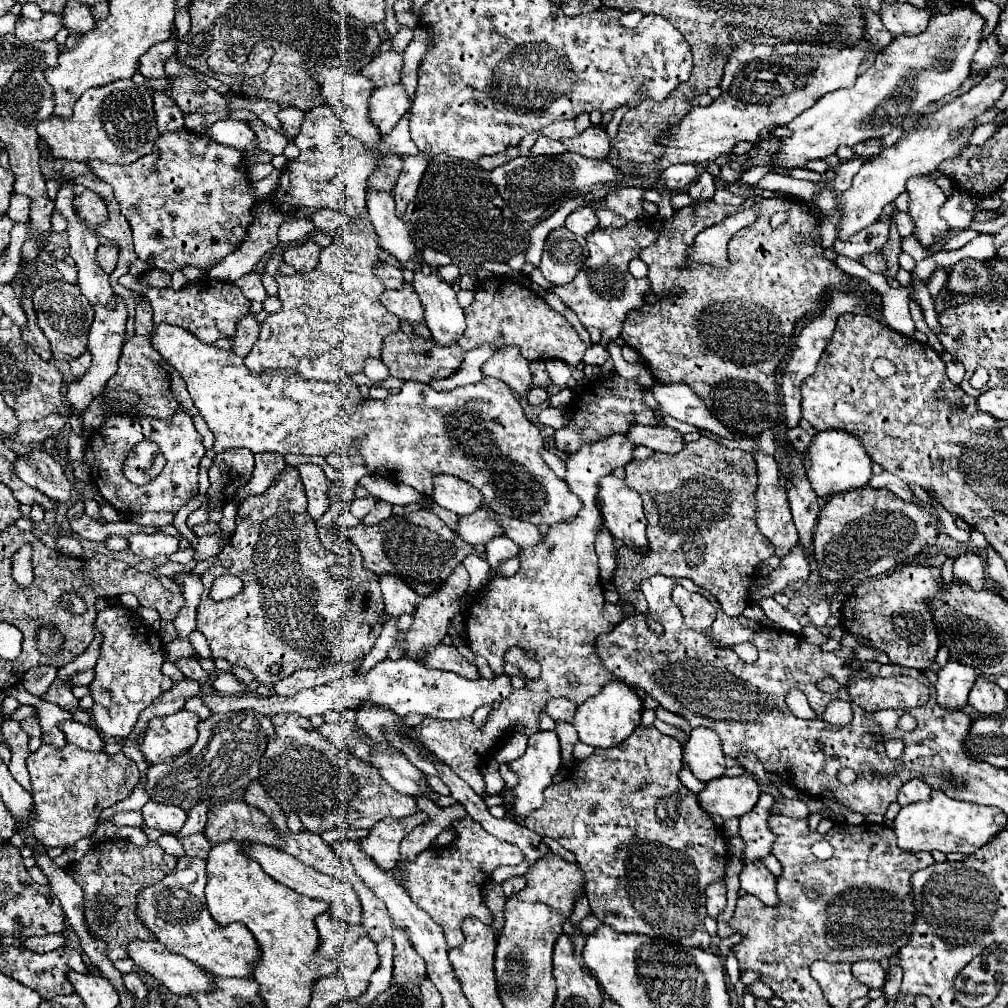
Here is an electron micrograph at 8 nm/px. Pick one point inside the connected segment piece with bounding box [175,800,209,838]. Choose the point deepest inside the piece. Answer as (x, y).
(197, 819)

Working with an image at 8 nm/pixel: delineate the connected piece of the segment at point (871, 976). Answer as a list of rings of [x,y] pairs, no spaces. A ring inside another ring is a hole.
[[[869,960],[855,962],[851,966],[851,972],[867,988],[883,988],[885,984],[885,970],[881,968],[879,962],[869,962]]]

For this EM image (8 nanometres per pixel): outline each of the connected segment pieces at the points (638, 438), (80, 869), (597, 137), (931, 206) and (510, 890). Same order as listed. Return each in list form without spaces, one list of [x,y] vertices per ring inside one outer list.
[[[635,426],[631,428],[629,438],[639,446],[665,454],[677,454],[685,446],[683,434],[669,426]]]
[[[113,838],[105,842],[97,842],[91,850],[67,868],[67,874],[83,888],[83,918],[91,936],[103,940],[107,944],[107,958],[119,960],[127,958],[127,942],[131,940],[155,940],[155,934],[143,926],[143,922],[135,916],[137,910],[137,894],[163,880],[177,864],[175,856],[165,854],[157,844],[135,846],[127,840]]]
[[[589,126],[583,134],[563,140],[563,144],[567,146],[569,152],[577,152],[587,158],[607,158],[611,150],[607,132],[597,126]]]
[[[913,176],[907,182],[907,192],[909,192],[909,216],[915,224],[913,236],[921,242],[921,246],[931,250],[939,242],[943,242],[949,234],[947,222],[939,216],[939,210],[945,204],[947,196],[931,176],[921,178]]]
[[[519,876],[519,878],[509,878],[507,882],[503,882],[503,890],[505,890],[505,896],[509,898],[509,896],[517,894],[517,892],[519,892],[523,886],[525,886],[525,878],[523,878],[523,876]]]

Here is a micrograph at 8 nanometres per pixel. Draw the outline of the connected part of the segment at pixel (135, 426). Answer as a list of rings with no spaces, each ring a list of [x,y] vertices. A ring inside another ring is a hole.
[[[175,412],[171,418],[157,420],[151,416],[131,416],[131,414],[109,414],[105,422],[89,436],[87,446],[83,450],[83,462],[89,466],[91,480],[101,492],[101,496],[119,512],[129,514],[143,514],[143,512],[177,512],[179,506],[187,504],[193,494],[197,492],[197,474],[199,474],[199,460],[205,456],[205,446],[201,442],[201,434],[195,430],[193,420],[187,412]],[[141,440],[155,442],[167,464],[163,472],[153,478],[145,486],[135,486],[123,476],[123,462],[129,450]]]

